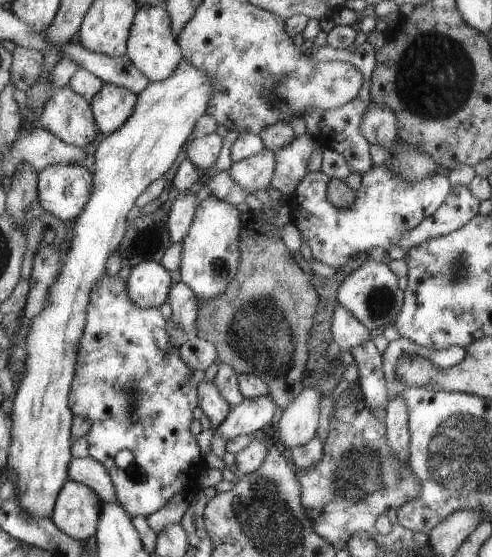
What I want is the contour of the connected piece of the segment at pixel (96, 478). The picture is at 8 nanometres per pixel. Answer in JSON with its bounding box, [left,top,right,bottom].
[69,457,118,501]

